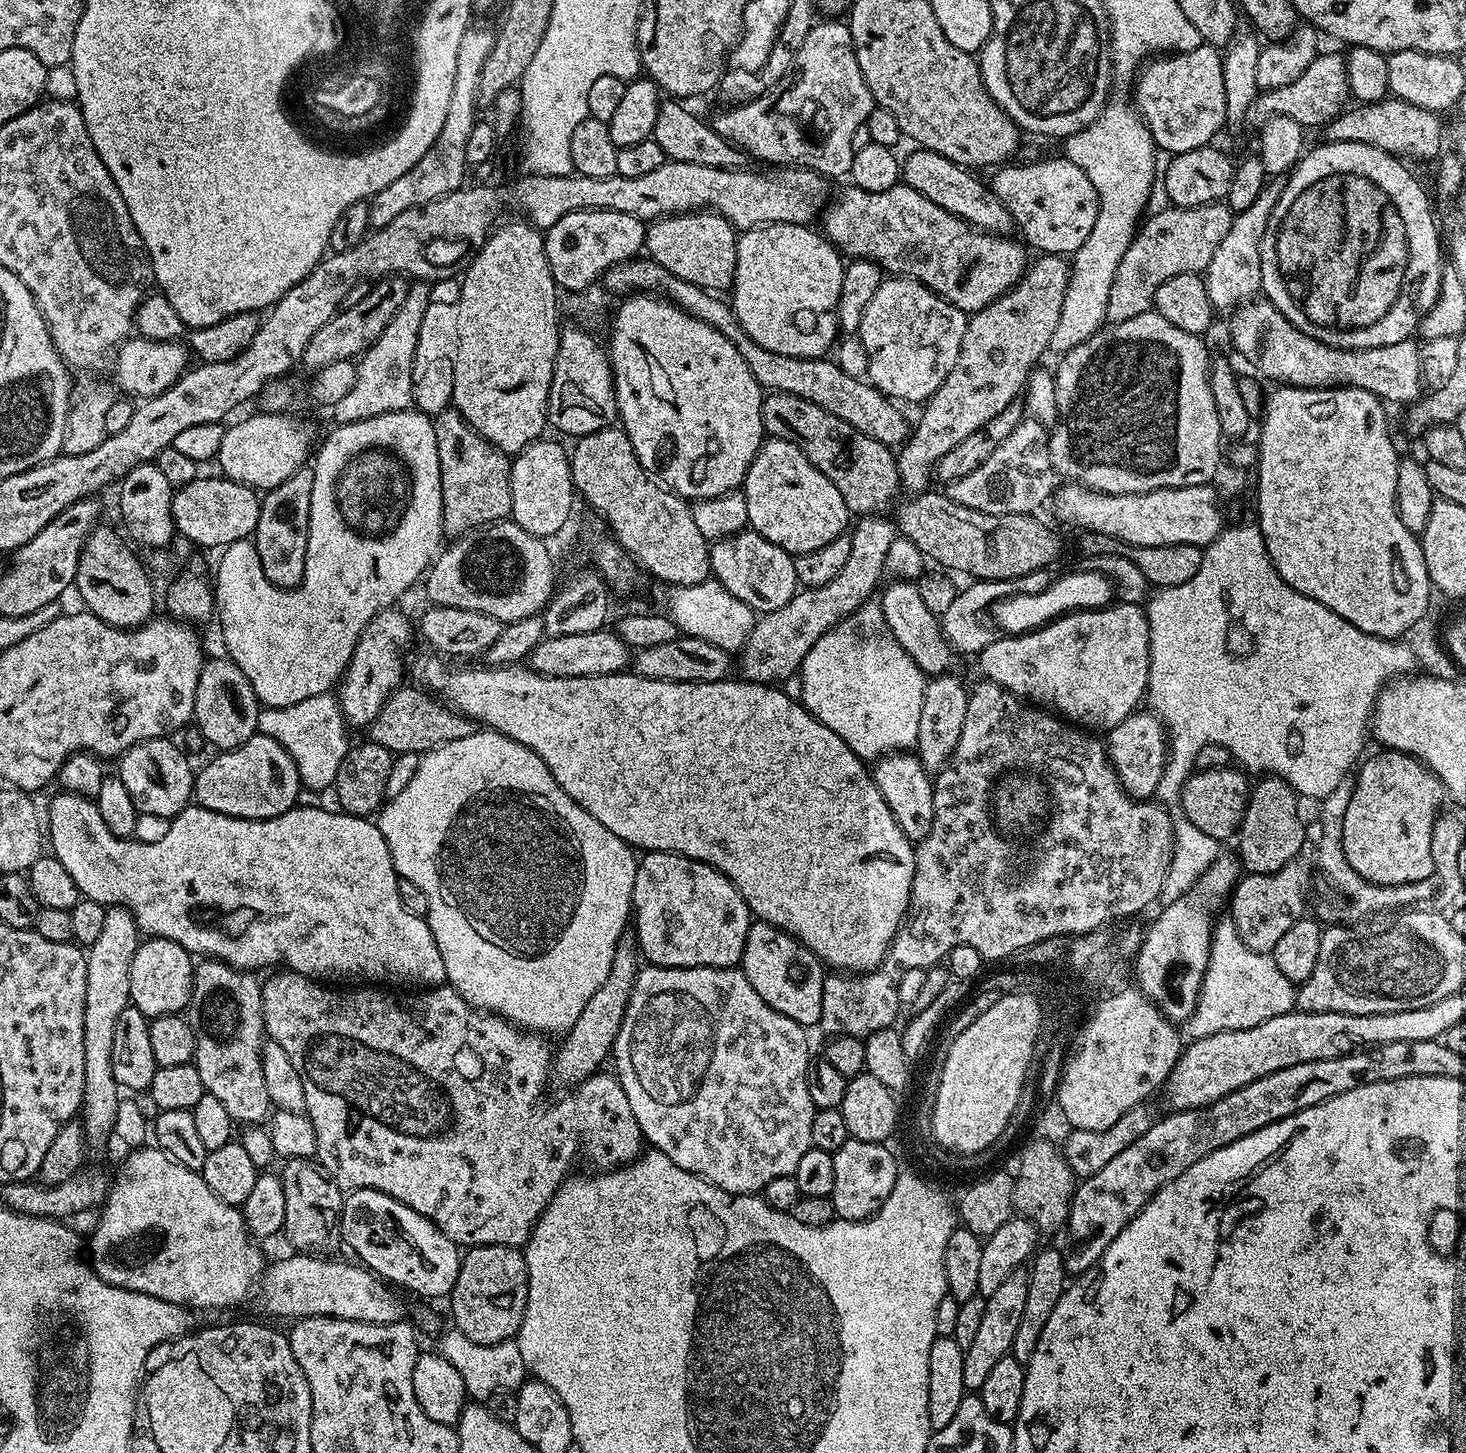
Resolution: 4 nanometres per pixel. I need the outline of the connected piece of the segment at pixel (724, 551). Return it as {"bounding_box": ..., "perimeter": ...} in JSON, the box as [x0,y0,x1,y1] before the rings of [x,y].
{"bounding_box":[710,530,797,614],"perimeter":[[[745,530],[736,536],[727,536],[724,540],[715,541],[710,551],[714,579],[757,613],[765,614],[778,610],[797,594],[793,557],[754,531]]]}

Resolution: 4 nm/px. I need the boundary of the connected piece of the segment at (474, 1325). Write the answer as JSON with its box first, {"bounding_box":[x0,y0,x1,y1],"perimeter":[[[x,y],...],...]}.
{"bounding_box":[450,1244,528,1344],"perimeter":[[[483,1244],[469,1248],[463,1253],[457,1281],[450,1293],[452,1300],[452,1320],[454,1328],[461,1331],[471,1342],[482,1344],[502,1343],[512,1340],[522,1326],[522,1318],[528,1301],[528,1271],[524,1253],[518,1248],[508,1248],[505,1244]]]}

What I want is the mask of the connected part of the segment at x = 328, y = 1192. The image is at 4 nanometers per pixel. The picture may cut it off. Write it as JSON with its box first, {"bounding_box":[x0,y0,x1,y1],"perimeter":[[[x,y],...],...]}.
{"bounding_box":[282,1158,345,1254],"perimeter":[[[315,1158],[284,1160],[282,1179],[286,1190],[286,1218],[283,1239],[293,1244],[300,1254],[328,1254],[338,1244],[338,1221],[345,1193],[332,1181],[330,1174]]]}

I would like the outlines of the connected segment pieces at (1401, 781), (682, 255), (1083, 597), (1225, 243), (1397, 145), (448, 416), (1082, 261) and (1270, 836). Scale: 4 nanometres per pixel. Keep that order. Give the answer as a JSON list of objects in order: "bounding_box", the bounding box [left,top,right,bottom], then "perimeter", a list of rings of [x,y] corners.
[{"bounding_box":[1342,750,1446,886],"perimeter":[[[1380,750],[1364,765],[1359,765],[1355,773],[1353,793],[1346,806],[1345,821],[1342,831],[1342,849],[1345,851],[1346,862],[1357,871],[1362,878],[1372,884],[1394,886],[1433,876],[1431,862],[1431,832],[1441,815],[1440,803],[1446,800],[1444,783],[1420,760],[1415,760],[1405,752]]]},{"bounding_box":[644,210,737,294],"perimeter":[[[711,210],[661,216],[651,221],[644,233],[644,248],[647,255],[658,262],[658,266],[682,278],[682,282],[694,282],[694,286],[717,294],[727,293],[734,282],[737,243],[737,229],[725,216]]]},{"bounding_box":[990,570,1116,635],"perimeter":[[[1076,570],[1058,579],[1053,579],[1048,587],[1038,594],[1012,595],[994,603],[990,609],[990,618],[1007,635],[1024,635],[1036,631],[1059,616],[1072,611],[1096,611],[1107,607],[1116,594],[1113,581],[1096,571]]]},{"bounding_box":[1203,179,1285,313],"perimeter":[[[1269,179],[1263,190],[1246,206],[1246,210],[1235,213],[1232,225],[1222,238],[1210,266],[1203,273],[1204,285],[1210,294],[1210,302],[1217,313],[1239,309],[1241,304],[1249,303],[1261,291],[1262,282],[1262,238],[1266,234],[1266,226],[1270,222],[1270,214],[1274,214],[1274,206],[1278,206],[1278,198],[1284,193],[1285,181]]]},{"bounding_box":[1326,98,1446,160],"perimeter":[[[1385,98],[1377,102],[1377,104],[1362,104],[1349,107],[1347,110],[1341,112],[1340,115],[1335,116],[1326,125],[1326,131],[1328,131],[1327,139],[1332,142],[1369,144],[1397,158],[1409,158],[1408,156],[1413,156],[1416,160],[1428,160],[1432,155],[1435,157],[1441,151],[1441,149],[1439,150],[1440,139],[1443,136],[1445,139],[1446,136],[1446,128],[1440,125],[1440,120],[1441,117],[1437,113],[1426,110],[1422,106],[1414,106],[1405,100]]]},{"bounding_box":[433,407,512,538],"perimeter":[[[455,407],[438,413],[433,421],[434,438],[438,442],[438,466],[442,476],[442,522],[445,537],[455,538],[509,519],[512,515],[509,453],[498,450],[482,434],[478,434],[462,418]]]},{"bounding_box":[1049,103,1158,354],"perimeter":[[[1109,103],[1093,124],[1063,141],[1063,155],[1081,167],[1097,188],[1100,209],[1089,238],[1070,260],[1071,276],[1066,286],[1065,301],[1049,344],[1049,349],[1056,354],[1082,346],[1082,342],[1105,327],[1118,262],[1122,262],[1122,254],[1137,236],[1138,225],[1145,215],[1144,207],[1152,196],[1152,183],[1158,180],[1158,149],[1152,140],[1152,131],[1144,125],[1139,111],[1128,104]]]},{"bounding_box":[1238,775,1304,874],"perimeter":[[[1265,775],[1251,785],[1246,814],[1240,823],[1238,860],[1245,873],[1270,874],[1282,870],[1300,855],[1304,848],[1304,824],[1296,813],[1298,793],[1276,776]]]}]

